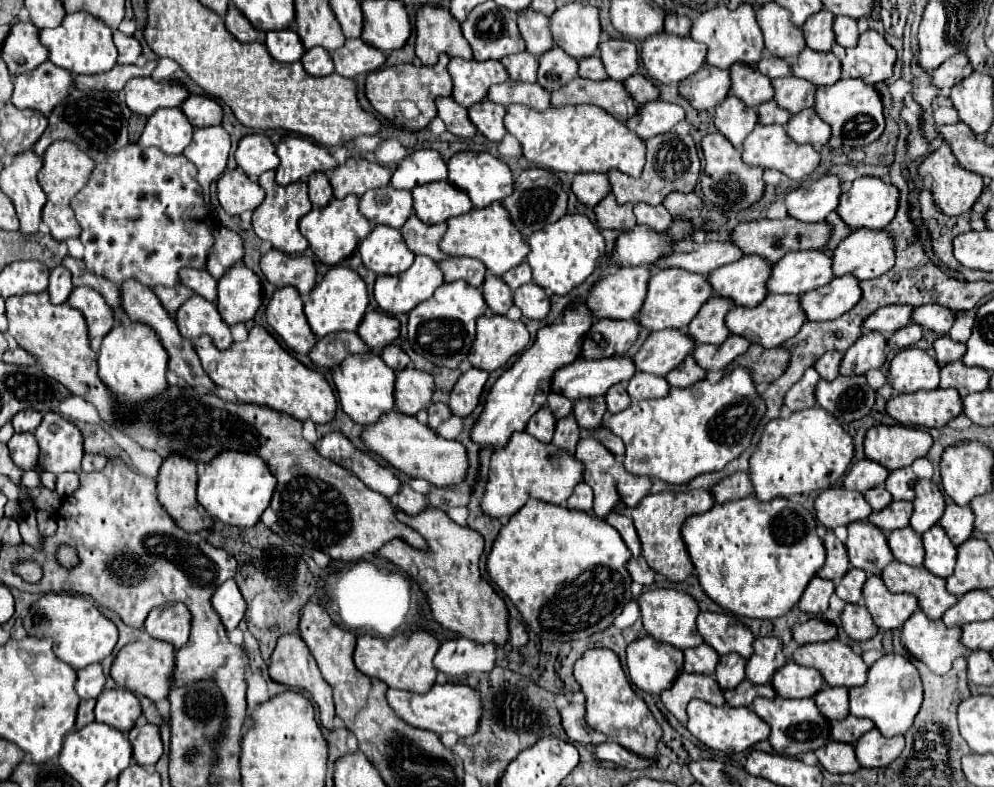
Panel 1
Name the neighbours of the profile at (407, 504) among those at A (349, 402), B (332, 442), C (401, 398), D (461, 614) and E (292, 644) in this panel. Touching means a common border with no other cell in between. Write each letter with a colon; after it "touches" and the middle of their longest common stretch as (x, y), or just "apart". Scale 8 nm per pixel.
A: apart
B: touches (397, 490)
C: apart
D: touches (408, 512)
E: apart

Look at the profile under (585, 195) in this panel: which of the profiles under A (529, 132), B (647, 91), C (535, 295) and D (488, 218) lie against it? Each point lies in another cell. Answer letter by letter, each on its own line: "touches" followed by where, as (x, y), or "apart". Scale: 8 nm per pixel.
A: touches (591, 171)
B: apart
C: apart
D: apart

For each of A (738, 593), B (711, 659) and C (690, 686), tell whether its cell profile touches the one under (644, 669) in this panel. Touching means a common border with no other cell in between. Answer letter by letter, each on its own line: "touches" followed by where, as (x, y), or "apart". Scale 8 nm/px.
A: apart
B: touches (684, 660)
C: touches (672, 683)

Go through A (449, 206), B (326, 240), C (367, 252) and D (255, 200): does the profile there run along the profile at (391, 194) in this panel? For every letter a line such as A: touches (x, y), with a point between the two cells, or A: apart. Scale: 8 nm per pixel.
A: touches (412, 201)
B: touches (362, 214)
C: touches (387, 225)
D: apart

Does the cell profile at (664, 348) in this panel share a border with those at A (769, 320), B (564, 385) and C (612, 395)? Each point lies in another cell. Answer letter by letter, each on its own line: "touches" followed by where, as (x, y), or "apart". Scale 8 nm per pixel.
A: apart
B: touches (634, 365)
C: apart

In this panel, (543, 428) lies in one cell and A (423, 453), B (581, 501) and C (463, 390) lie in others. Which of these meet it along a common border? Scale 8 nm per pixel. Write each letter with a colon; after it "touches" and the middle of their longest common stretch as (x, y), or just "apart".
A: apart
B: apart
C: apart

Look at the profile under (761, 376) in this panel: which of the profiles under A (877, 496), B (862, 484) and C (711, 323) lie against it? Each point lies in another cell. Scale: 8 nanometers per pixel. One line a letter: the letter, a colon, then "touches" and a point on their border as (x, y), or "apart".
A: apart
B: apart
C: apart

